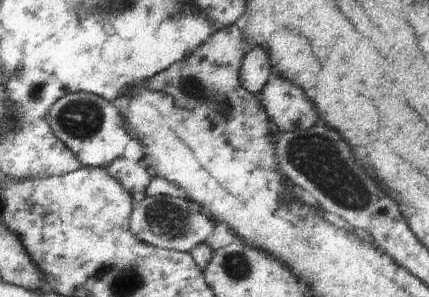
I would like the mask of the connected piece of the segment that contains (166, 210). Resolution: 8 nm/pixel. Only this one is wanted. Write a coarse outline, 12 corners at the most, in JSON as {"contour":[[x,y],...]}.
{"contour":[[153,195],[130,210],[141,242],[188,253],[215,222],[187,198]]}

